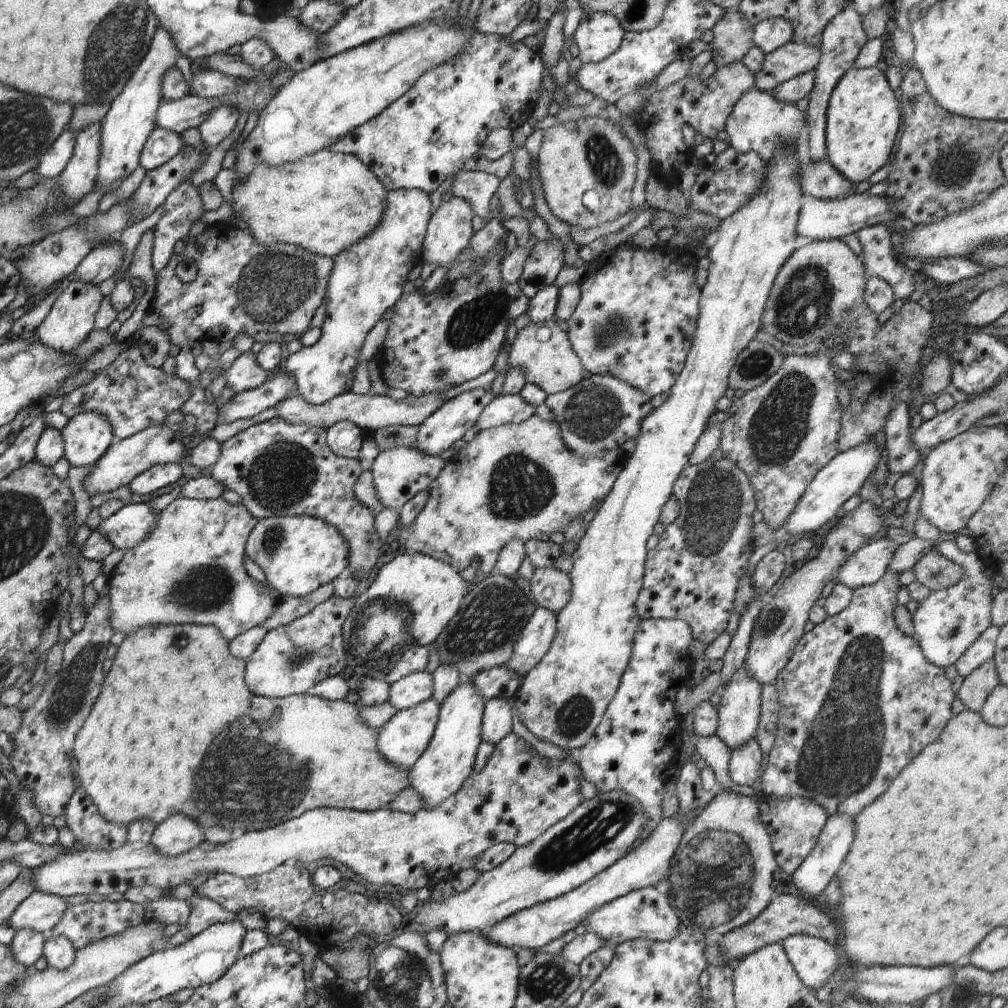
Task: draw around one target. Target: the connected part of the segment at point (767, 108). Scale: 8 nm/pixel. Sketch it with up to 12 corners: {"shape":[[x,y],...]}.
{"shape":[[757,89],[726,120],[729,147],[808,164],[804,112]]}

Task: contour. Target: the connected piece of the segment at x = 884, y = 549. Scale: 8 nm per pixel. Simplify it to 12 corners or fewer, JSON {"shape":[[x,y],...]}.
{"shape":[[887,537],[849,555],[836,583],[852,591],[875,584],[898,548]]}

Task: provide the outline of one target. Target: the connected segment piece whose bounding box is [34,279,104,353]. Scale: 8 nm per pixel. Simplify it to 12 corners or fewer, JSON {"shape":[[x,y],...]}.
{"shape":[[73,279],[36,330],[68,353],[95,328],[103,295]]}

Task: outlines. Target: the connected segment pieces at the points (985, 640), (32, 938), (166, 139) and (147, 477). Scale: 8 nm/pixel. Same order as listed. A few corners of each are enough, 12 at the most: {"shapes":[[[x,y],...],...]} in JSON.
{"shapes":[[[990,626],[954,664],[968,677],[993,661],[1000,627]],[[24,928],[10,948],[17,962],[33,969],[43,956],[42,933]],[[156,127],[139,167],[163,166],[183,150],[177,133]],[[180,464],[155,465],[130,483],[146,495],[181,478]]]}

